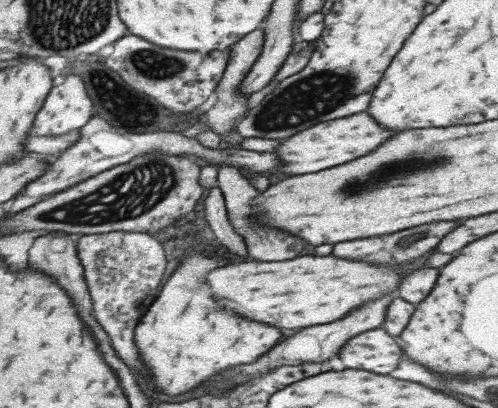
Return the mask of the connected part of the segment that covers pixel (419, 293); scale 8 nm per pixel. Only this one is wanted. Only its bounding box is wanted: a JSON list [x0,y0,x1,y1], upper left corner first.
[395,268,437,304]

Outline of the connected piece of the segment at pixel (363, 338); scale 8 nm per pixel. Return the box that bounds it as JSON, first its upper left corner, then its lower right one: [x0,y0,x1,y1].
[339,328,399,374]

